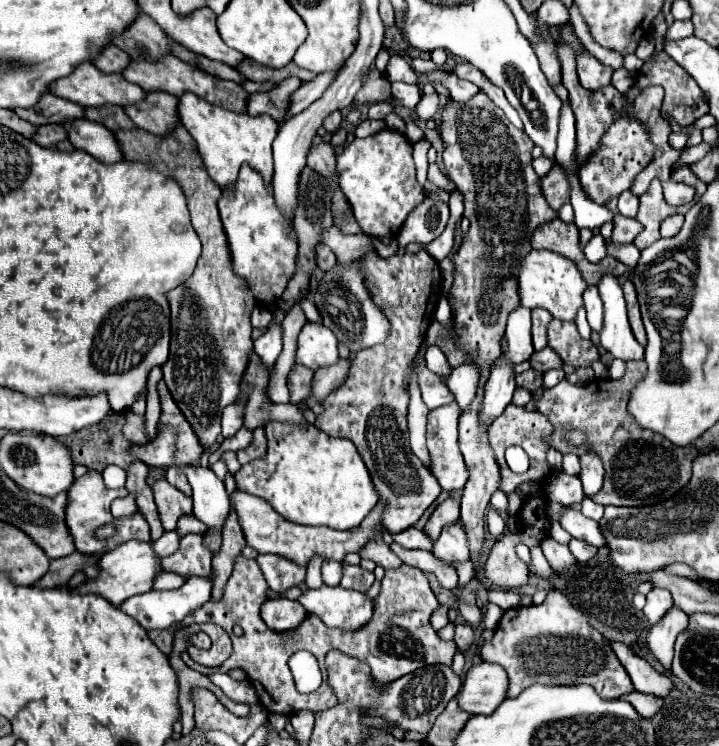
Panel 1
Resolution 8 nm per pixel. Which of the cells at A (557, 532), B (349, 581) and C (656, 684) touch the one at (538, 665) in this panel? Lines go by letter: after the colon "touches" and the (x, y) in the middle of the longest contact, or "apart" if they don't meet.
A: apart
B: apart
C: touches (621, 665)

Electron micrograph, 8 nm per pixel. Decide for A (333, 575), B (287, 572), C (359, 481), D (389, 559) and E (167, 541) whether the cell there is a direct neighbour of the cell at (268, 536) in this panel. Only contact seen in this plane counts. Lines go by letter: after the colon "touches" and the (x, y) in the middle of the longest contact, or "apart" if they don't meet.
A: touches (334, 560)
B: touches (283, 557)
C: touches (300, 523)
D: touches (368, 541)
E: apart

